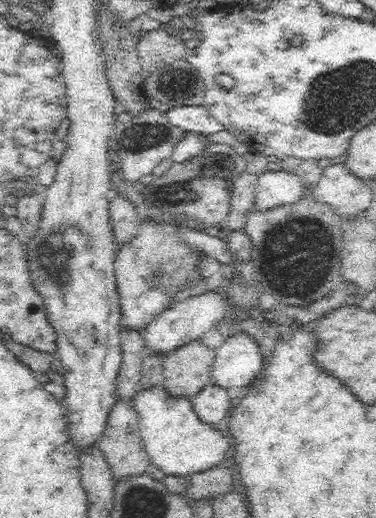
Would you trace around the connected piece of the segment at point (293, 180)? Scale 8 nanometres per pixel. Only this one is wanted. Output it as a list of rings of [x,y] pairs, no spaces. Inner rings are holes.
[[[267,169],[265,173],[259,173],[257,177],[255,209],[293,203],[307,190],[308,187],[297,173],[283,169],[279,171]]]

